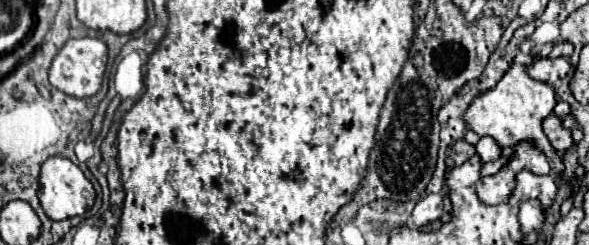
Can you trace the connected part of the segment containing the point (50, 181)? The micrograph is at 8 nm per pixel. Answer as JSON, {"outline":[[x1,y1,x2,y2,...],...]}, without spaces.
{"outline":[[50,157,44,161,42,171,40,171,38,197,40,197,40,205,44,213,54,221,62,221,74,215,84,215,94,205,96,191,76,163,72,163,66,157]]}

